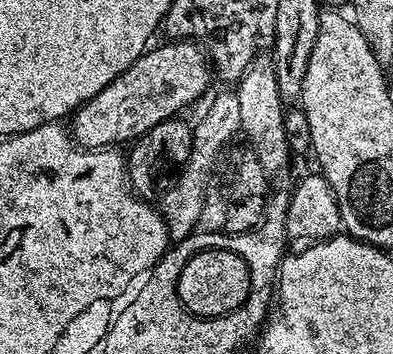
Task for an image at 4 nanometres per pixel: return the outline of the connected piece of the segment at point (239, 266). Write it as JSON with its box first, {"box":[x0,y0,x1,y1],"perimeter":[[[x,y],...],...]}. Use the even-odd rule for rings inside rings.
{"box":[175,244,251,319],"perimeter":[[[204,244],[203,247],[195,248],[180,262],[175,292],[184,309],[200,319],[212,319],[235,311],[244,303],[250,291],[251,274],[248,263],[232,250]]]}

